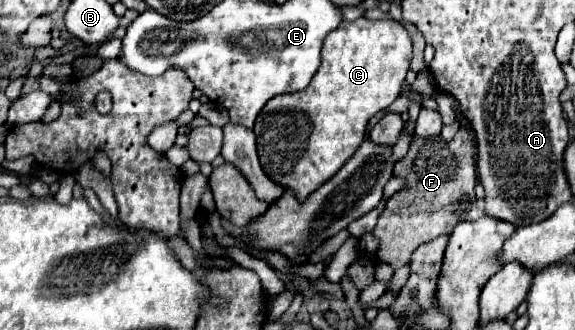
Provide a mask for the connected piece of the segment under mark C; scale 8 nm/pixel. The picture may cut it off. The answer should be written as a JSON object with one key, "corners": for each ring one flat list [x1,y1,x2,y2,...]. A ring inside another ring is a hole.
{"corners":[[357,18,355,22,341,22,341,26,337,30,333,30,333,34,329,34,329,38,325,40,325,46,323,46,323,52,321,52,321,68,317,70,317,74,313,76,313,82,303,90,303,92,297,92,297,94,281,94,277,98,271,98,261,114,257,116,255,120,255,136,257,136,257,154,259,154,259,162,261,162,261,168,263,172,279,186,291,190,299,202,305,202,305,198,315,192,321,184,325,184,329,178,333,178,337,174,337,170,357,152,357,148,361,146,363,138,365,138,365,130,367,130,367,124,369,120,379,112,379,110,385,110,395,98,399,98,401,94,401,88,403,88,403,82,405,82,405,76,407,76,407,70,409,70,409,62,411,62,411,38,407,34,407,30,395,22,395,20,367,20,367,18]]}

